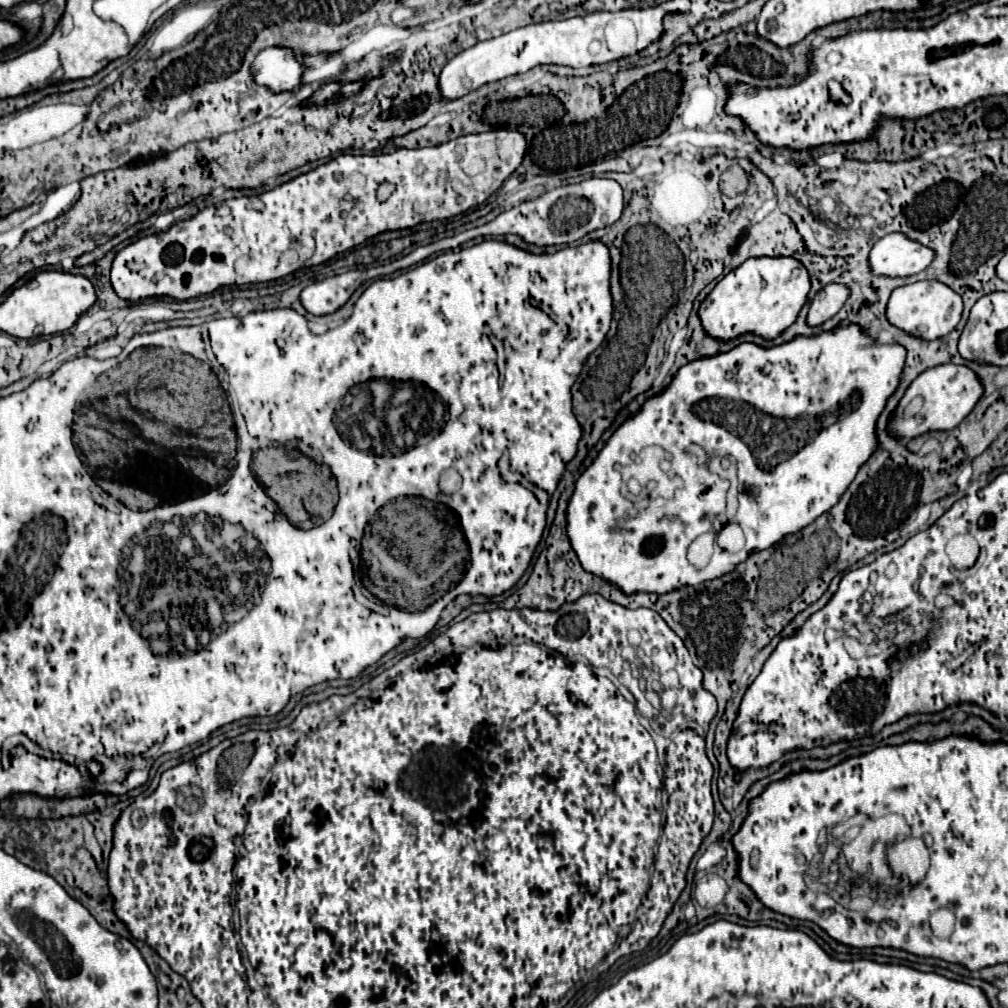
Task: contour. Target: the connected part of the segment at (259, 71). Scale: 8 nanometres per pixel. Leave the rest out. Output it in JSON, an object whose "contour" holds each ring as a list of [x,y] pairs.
{"contour":[[[266,48],[256,56],[252,72],[258,84],[264,84],[274,92],[294,90],[302,80],[304,64],[286,48]]]}

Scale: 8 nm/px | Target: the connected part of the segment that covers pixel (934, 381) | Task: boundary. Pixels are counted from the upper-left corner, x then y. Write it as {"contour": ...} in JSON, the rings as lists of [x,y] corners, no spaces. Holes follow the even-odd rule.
{"contour":[[[940,364],[928,368],[906,390],[898,410],[892,414],[892,424],[888,424],[888,430],[900,438],[912,438],[934,430],[952,430],[972,412],[972,408],[982,398],[982,394],[984,394],[984,384],[980,376],[966,364]],[[916,398],[922,398],[922,408],[910,414],[908,406]]]}

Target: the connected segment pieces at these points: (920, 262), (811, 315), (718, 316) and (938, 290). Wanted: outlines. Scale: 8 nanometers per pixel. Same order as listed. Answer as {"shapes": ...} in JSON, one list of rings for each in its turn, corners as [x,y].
{"shapes":[[[[892,232],[874,244],[870,252],[870,264],[874,274],[894,278],[922,272],[930,266],[934,256],[936,254],[932,248],[918,244],[904,232]]],[[[832,282],[832,284],[826,284],[812,300],[810,304],[810,312],[808,312],[808,324],[810,326],[818,326],[822,324],[824,320],[832,318],[842,306],[844,302],[848,300],[850,296],[850,288],[846,284],[840,284],[840,282]]],[[[760,256],[728,272],[700,306],[700,320],[710,336],[730,340],[744,332],[754,332],[766,340],[786,330],[806,304],[810,276],[806,266],[794,256]]],[[[922,280],[922,282],[896,288],[890,296],[886,316],[894,326],[902,330],[918,334],[920,338],[926,338],[926,340],[934,340],[934,338],[946,336],[956,328],[956,324],[960,322],[962,310],[964,310],[962,296],[954,292],[948,284],[940,280]]]]}

